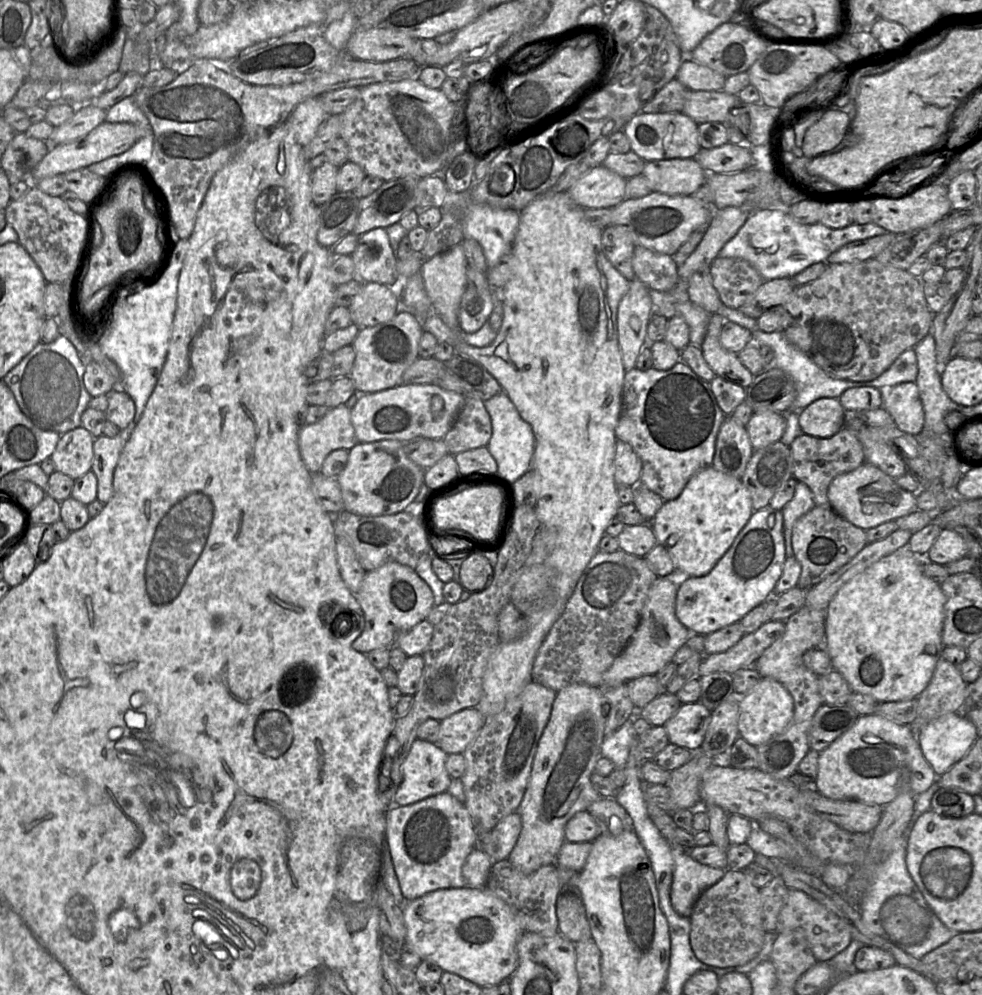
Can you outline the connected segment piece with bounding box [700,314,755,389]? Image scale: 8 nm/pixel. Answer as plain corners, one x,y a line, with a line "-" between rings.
711,314
700,348
705,361
717,376
746,389
751,385
755,376
742,364
736,353
721,345
720,335
724,321
723,316

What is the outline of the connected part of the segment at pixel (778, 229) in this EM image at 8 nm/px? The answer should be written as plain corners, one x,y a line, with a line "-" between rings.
753,210
745,223
720,250
720,257
735,257
748,261
764,280
792,278
806,267
826,262
828,256
843,245
887,233
870,222
852,223
843,228
830,228
820,222
804,224
794,219
788,210

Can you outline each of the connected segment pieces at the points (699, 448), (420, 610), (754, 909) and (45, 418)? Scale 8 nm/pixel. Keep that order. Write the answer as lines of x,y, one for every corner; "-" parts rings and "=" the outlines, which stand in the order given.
682,359
669,370
658,370
654,367
642,371
636,367
626,371
622,391
622,410
616,426
616,438
632,446
642,461
642,474
640,484
645,488
658,494
664,501
677,498
683,491
689,479
699,470
712,466
715,454
716,439
721,425
726,419
726,415
719,407
711,385
706,380
699,377
=
387,561
377,569
366,572
361,588
355,595
363,610
365,625
352,646
363,654
374,649
396,646
398,637
427,619
434,607
434,595
430,586
415,569
396,561
=
726,869
725,875
705,889
690,916
690,944
703,963
720,968
741,966
761,951
768,933
763,925
761,891
742,870
=
59,335
52,343
40,342
2,381
10,388
21,411
33,425
63,435
81,426
81,415
91,399
83,381
85,367
72,342

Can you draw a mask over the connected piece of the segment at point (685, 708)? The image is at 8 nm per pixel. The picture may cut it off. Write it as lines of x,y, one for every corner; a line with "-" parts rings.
700,702
681,704
664,725
669,742
693,753
700,752
711,714

